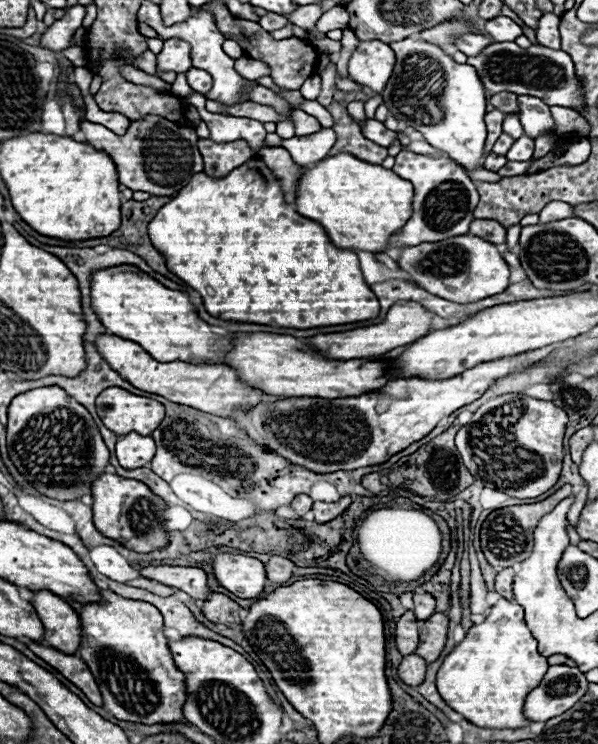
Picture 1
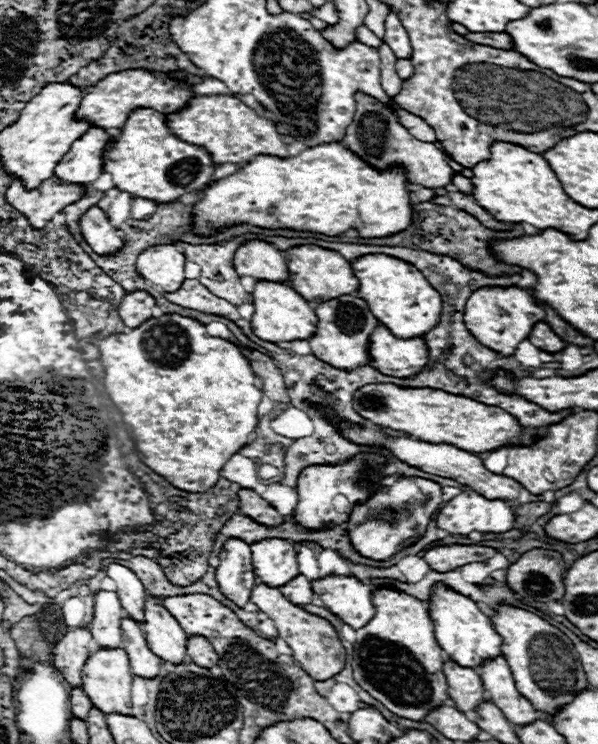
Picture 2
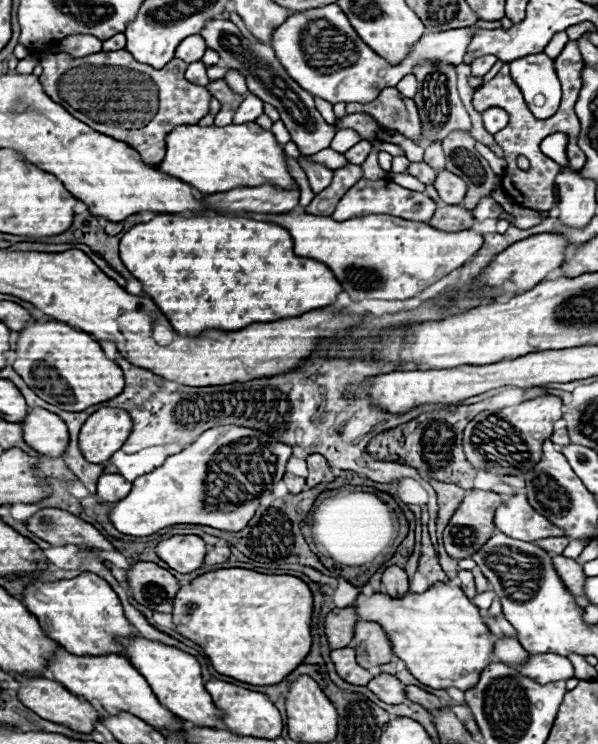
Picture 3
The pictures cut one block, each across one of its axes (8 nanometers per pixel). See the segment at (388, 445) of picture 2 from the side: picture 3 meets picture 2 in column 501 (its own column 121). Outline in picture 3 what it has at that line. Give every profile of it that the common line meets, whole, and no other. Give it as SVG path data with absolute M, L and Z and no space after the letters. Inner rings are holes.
M104 472L98 480L98 496L106 502L118 502L122 500L122 496L128 496L132 484L128 480L124 480L120 474L108 474Z

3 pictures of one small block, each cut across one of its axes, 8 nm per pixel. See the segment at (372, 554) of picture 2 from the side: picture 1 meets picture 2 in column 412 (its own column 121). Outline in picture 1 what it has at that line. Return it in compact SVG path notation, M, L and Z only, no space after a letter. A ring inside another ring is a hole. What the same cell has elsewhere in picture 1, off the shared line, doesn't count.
M104 472L92 482L92 500L94 526L104 536L122 542L122 546L134 552L144 554L168 544L168 534L166 530L162 530L162 510L166 508L166 504L158 496L154 496L146 484Z

